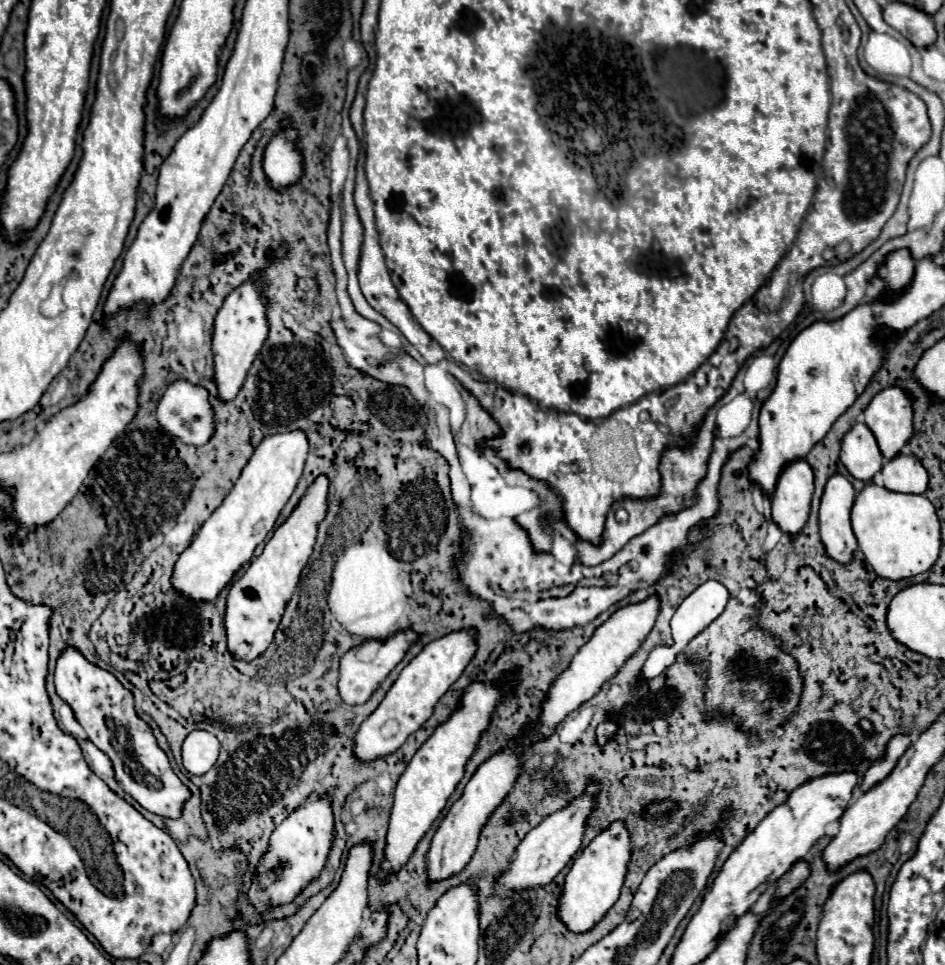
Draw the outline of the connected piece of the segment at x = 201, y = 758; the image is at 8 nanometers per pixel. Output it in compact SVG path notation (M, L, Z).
M192 731L182 745L182 765L190 775L208 773L218 759L218 739L208 731Z

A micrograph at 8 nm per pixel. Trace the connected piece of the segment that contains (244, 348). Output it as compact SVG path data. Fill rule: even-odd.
M244 283L236 291L232 291L214 321L214 335L212 335L212 353L214 353L214 383L218 387L218 399L222 403L234 401L240 385L244 385L244 377L262 349L266 341L268 325L266 325L266 307L260 297L260 285Z

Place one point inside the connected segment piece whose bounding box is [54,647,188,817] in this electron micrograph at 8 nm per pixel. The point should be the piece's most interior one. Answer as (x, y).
(105, 709)

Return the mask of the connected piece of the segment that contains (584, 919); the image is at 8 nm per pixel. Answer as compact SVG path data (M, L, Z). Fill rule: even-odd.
M612 823L606 831L602 831L582 853L574 859L564 885L562 895L558 899L556 917L558 921L574 933L586 933L594 925L598 925L608 909L618 901L620 889L626 875L626 865L630 861L630 837L622 823Z

